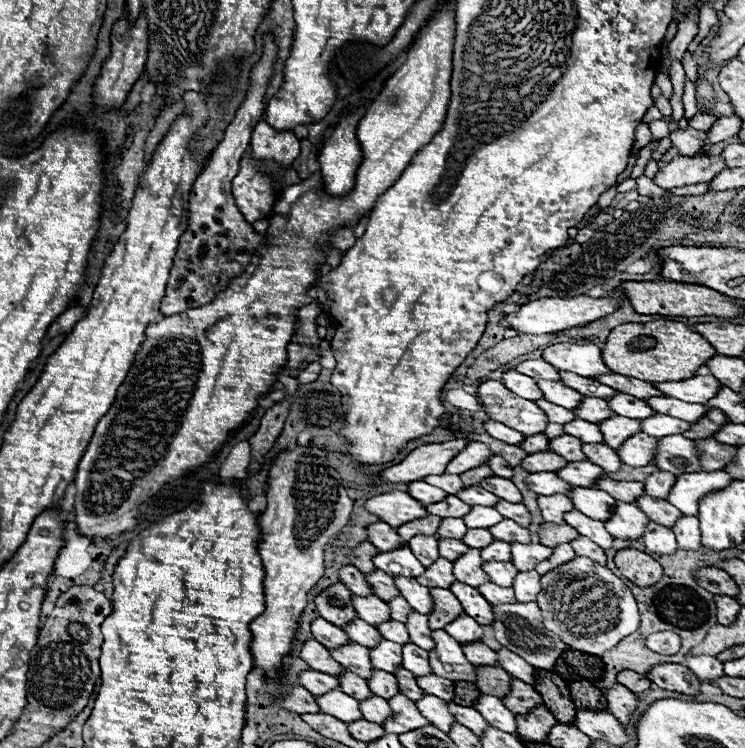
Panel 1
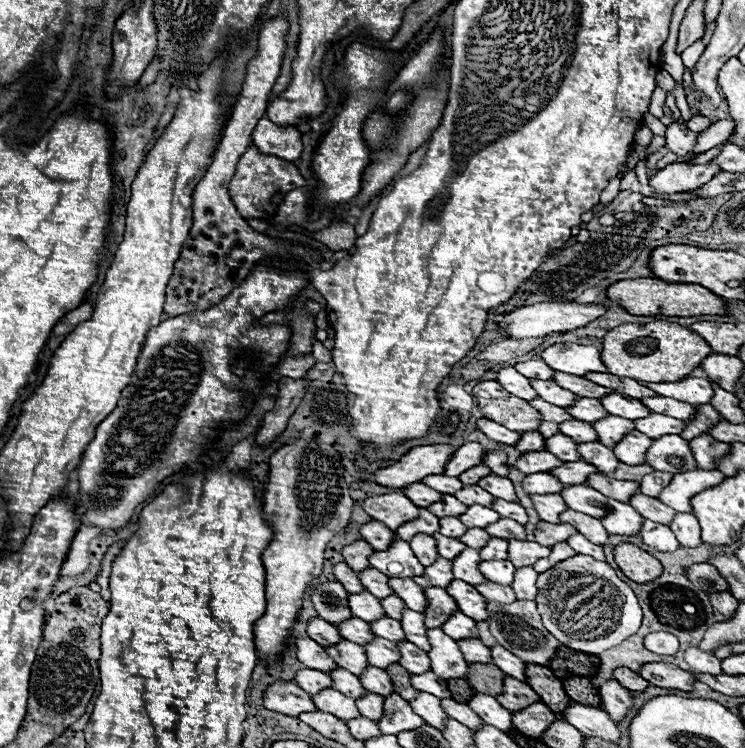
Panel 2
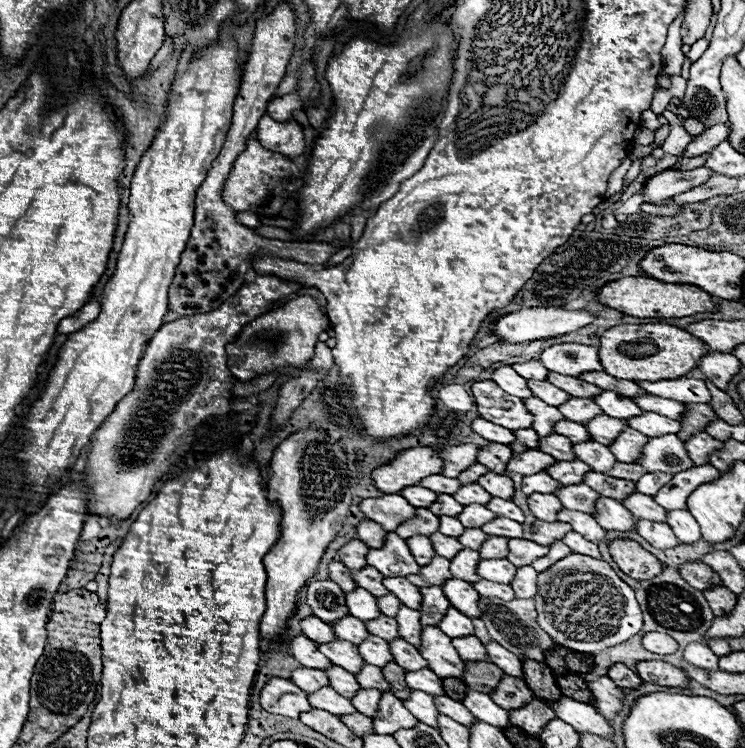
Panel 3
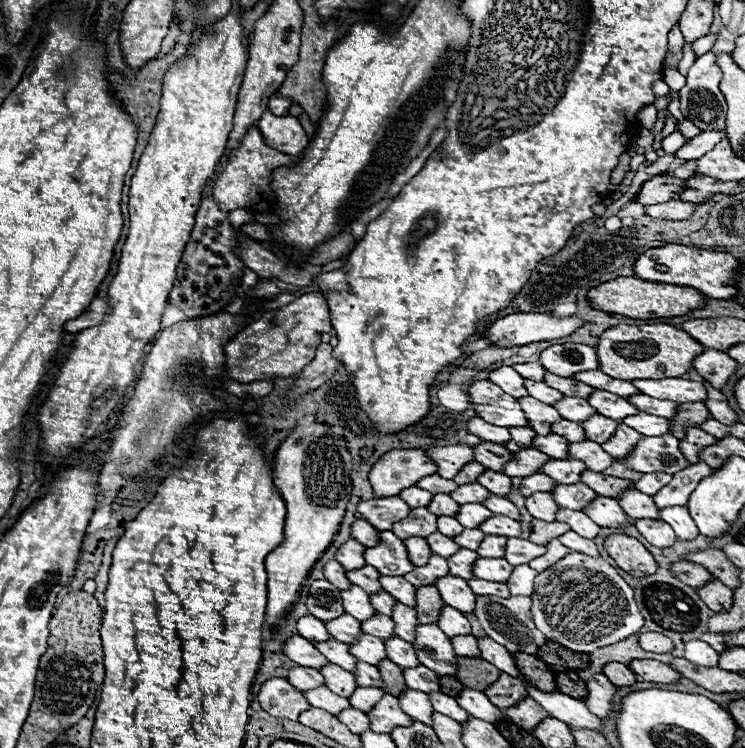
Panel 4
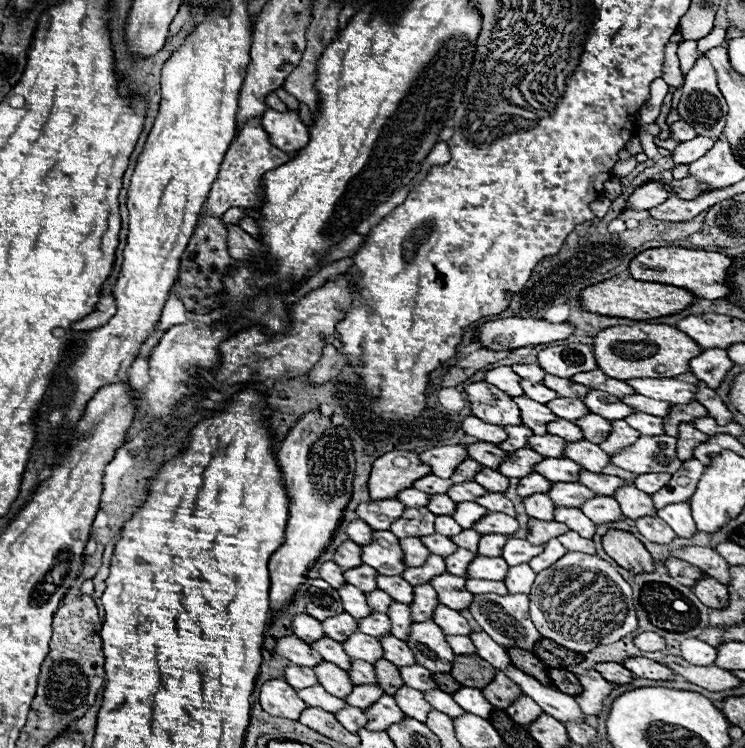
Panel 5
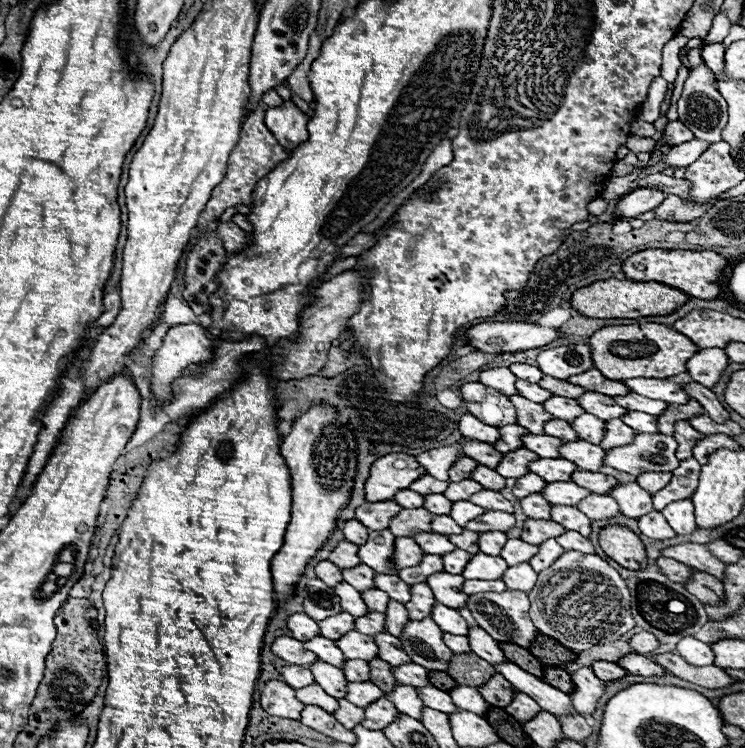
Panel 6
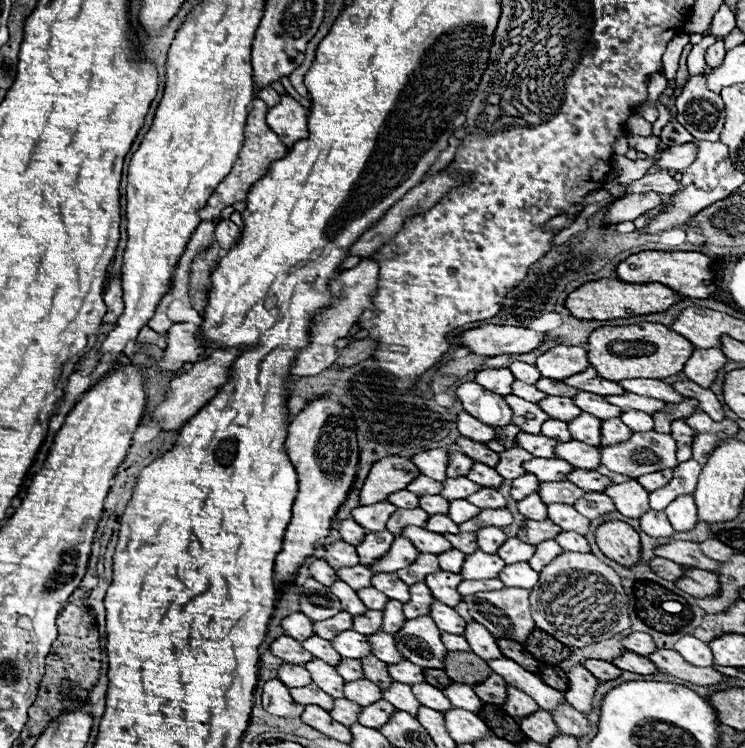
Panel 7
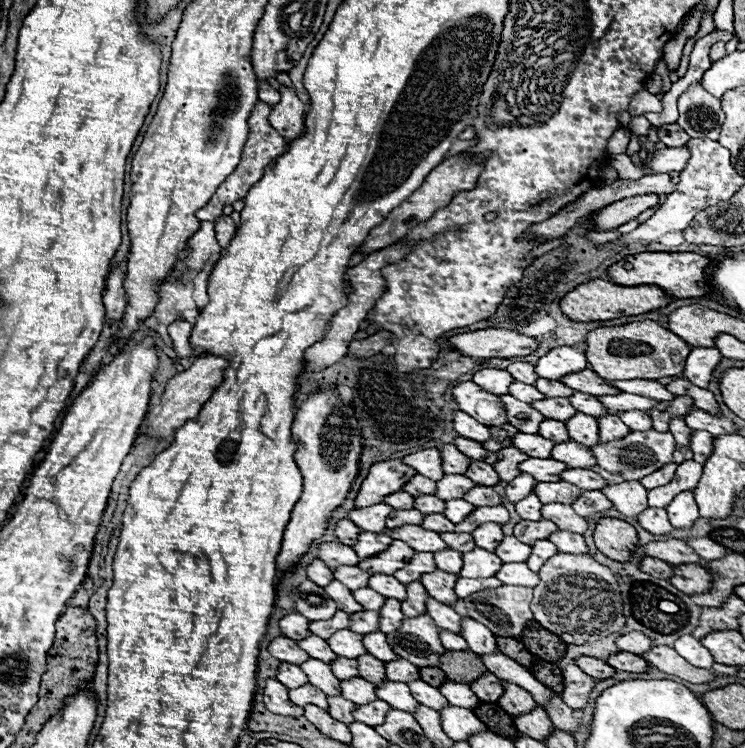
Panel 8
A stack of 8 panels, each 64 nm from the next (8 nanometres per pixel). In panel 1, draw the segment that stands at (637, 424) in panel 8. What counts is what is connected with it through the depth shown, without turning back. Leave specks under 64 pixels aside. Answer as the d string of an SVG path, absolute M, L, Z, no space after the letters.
M654 414L650 418L640 420L642 432L652 438L664 438L664 434L682 434L684 430L688 430L688 426L690 422L684 422L672 416L664 416L664 414Z

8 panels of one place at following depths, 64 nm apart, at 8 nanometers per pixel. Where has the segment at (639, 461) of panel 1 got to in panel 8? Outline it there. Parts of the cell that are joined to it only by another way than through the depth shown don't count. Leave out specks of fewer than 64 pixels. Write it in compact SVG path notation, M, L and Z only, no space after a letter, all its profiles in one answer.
M606 414L598 418L598 430L600 430L600 442L610 442L616 438L622 438L624 434L628 434L628 426L624 426L624 422L616 416L616 414Z

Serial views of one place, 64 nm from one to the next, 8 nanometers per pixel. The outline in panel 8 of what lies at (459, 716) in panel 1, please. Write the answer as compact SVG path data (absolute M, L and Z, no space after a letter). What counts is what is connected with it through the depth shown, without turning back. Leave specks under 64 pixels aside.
M422 680L408 682L408 688L410 688L412 696L414 696L420 704L424 704L424 706L428 706L428 708L432 708L432 710L442 710L444 706L448 706L448 700L438 692L438 688L434 688L434 686L430 686L430 684L422 682Z

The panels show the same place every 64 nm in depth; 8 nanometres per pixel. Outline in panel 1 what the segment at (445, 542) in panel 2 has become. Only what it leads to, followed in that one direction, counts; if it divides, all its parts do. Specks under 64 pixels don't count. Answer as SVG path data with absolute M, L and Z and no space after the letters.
M440 538L438 546L440 546L440 556L448 558L450 562L454 562L460 554L464 554L464 550L468 550L468 546L462 540L452 540L452 538Z

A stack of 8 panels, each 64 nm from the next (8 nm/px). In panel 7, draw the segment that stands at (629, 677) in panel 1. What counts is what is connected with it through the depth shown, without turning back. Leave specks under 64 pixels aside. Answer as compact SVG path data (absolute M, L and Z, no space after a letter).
M586 660L586 662L580 662L580 666L584 666L588 672L592 672L598 680L614 680L622 674L620 668L612 666L612 662L604 662L604 660Z

